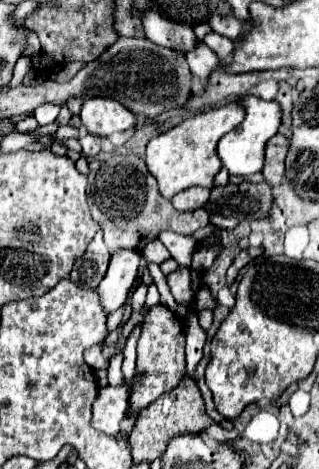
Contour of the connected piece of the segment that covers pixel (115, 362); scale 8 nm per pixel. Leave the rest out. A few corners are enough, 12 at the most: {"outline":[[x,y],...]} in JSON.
{"outline":[[114,356],[108,366],[110,386],[122,382],[122,356]]}

